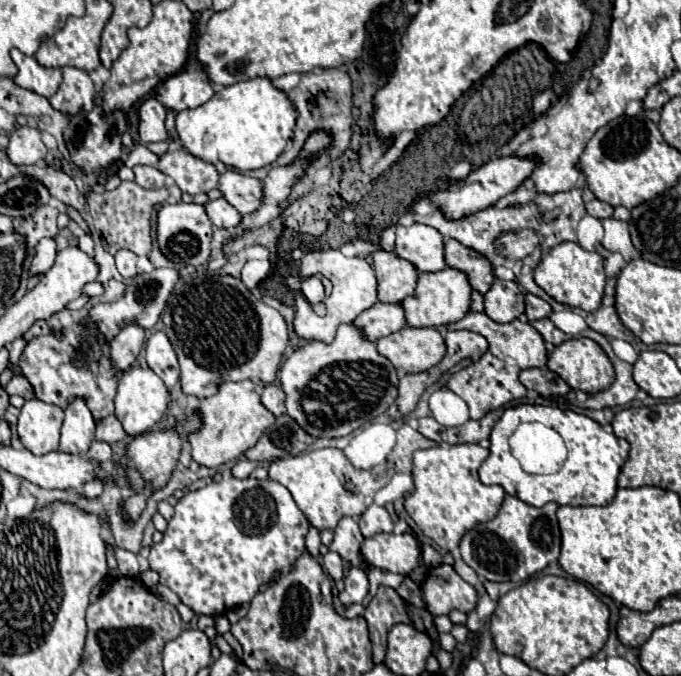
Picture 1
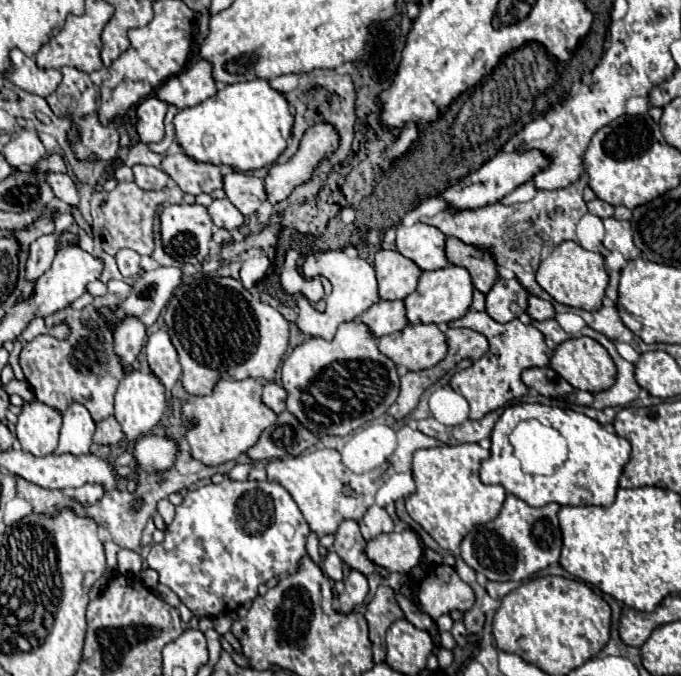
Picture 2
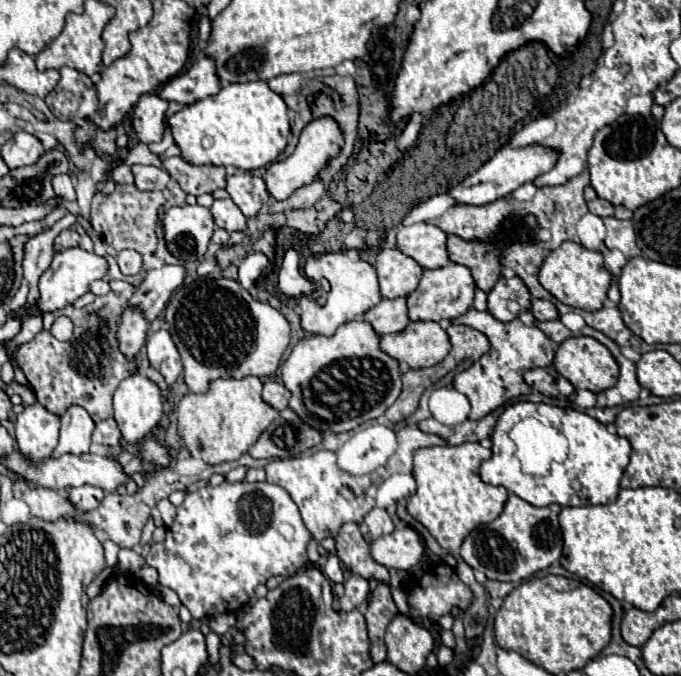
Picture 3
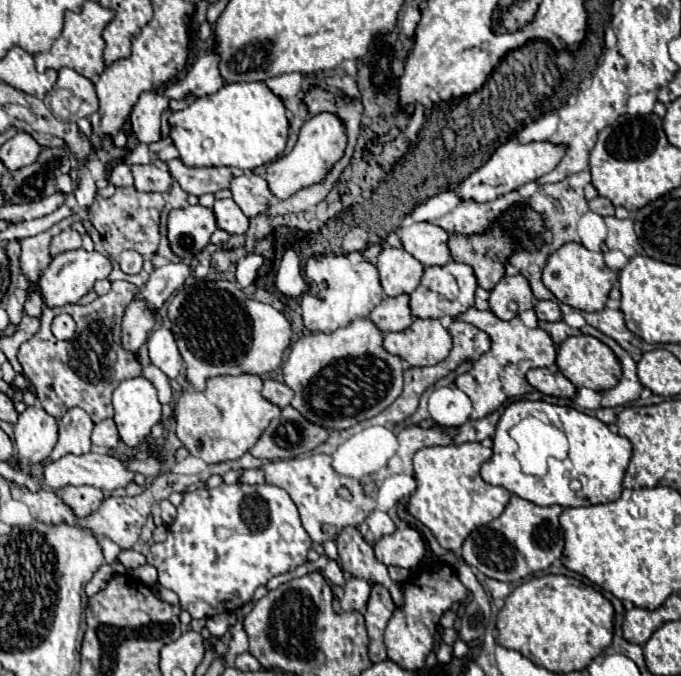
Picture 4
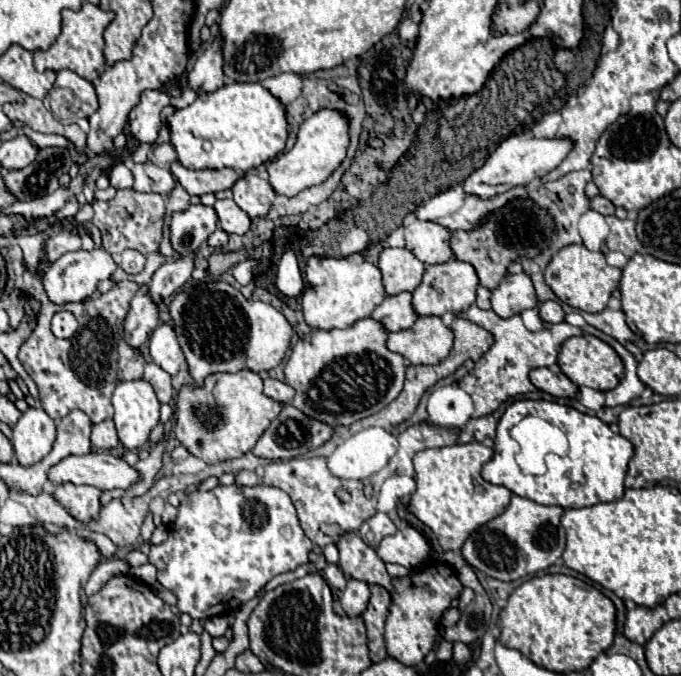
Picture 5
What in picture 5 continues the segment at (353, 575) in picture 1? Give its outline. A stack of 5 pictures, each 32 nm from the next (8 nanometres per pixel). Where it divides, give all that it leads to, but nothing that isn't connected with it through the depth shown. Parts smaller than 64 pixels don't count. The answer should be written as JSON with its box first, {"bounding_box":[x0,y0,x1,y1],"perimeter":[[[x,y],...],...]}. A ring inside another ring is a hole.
{"bounding_box":[340,578,370,616],"perimeter":[[[350,578],[348,586],[344,588],[344,594],[340,598],[340,604],[342,604],[346,614],[358,616],[358,614],[364,612],[366,604],[368,604],[368,598],[370,598],[370,586],[362,580]]]}

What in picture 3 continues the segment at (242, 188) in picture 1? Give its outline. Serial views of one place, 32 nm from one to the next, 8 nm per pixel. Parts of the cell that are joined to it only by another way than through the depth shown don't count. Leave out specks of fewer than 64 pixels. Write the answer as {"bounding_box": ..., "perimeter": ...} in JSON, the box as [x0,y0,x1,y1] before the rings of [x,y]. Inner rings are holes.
{"bounding_box":[226,172,270,218],"perimeter":[[[248,172],[230,174],[226,178],[226,192],[230,194],[232,202],[242,210],[242,214],[246,218],[258,214],[260,206],[270,200],[264,180],[252,176]]]}

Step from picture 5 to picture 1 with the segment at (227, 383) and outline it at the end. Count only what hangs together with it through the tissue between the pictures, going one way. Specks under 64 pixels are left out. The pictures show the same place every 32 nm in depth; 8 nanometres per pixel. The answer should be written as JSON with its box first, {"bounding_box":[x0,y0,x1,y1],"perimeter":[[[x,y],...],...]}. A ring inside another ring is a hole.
{"bounding_box":[188,380,274,468],"perimeter":[[[250,380],[242,382],[224,382],[216,396],[204,398],[198,404],[202,414],[202,430],[188,438],[192,446],[192,458],[206,468],[218,468],[226,462],[238,460],[248,448],[252,448],[264,430],[274,424],[274,416],[260,404],[262,388]],[[246,382],[246,384],[242,384]]]}

